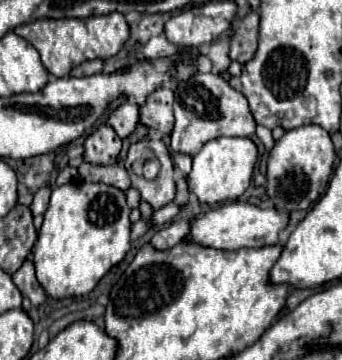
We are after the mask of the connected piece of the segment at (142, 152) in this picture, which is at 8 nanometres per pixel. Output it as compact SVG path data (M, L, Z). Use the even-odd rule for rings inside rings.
M137 141L129 147L125 169L131 185L153 209L161 209L175 197L173 161L163 141Z

